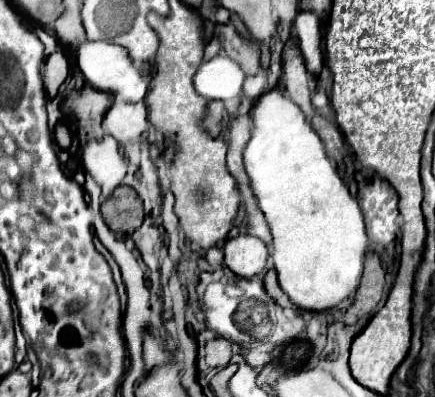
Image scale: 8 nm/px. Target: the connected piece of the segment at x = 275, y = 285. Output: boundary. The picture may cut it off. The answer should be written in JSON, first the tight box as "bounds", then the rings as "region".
{"bounds":[264,270,294,308],"region":[[[269,270],[264,277],[264,287],[268,295],[273,298],[277,304],[283,308],[294,308],[288,296],[282,291],[279,286],[277,274],[274,270]]]}

